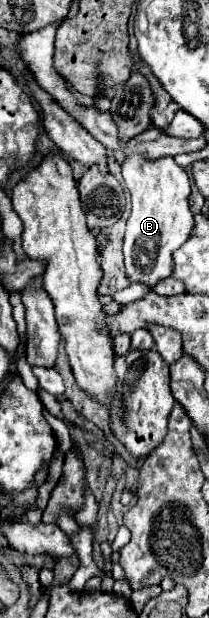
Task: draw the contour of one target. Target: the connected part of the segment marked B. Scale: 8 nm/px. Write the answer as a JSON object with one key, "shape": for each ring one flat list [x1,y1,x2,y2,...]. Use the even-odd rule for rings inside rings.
{"shape":[[141,153,123,161,123,179,131,193,131,215,125,231,125,269,129,281,141,281,153,287,159,279,169,277,173,269,173,251,185,243,193,229,193,213,189,209,191,179,173,157,147,159]]}

